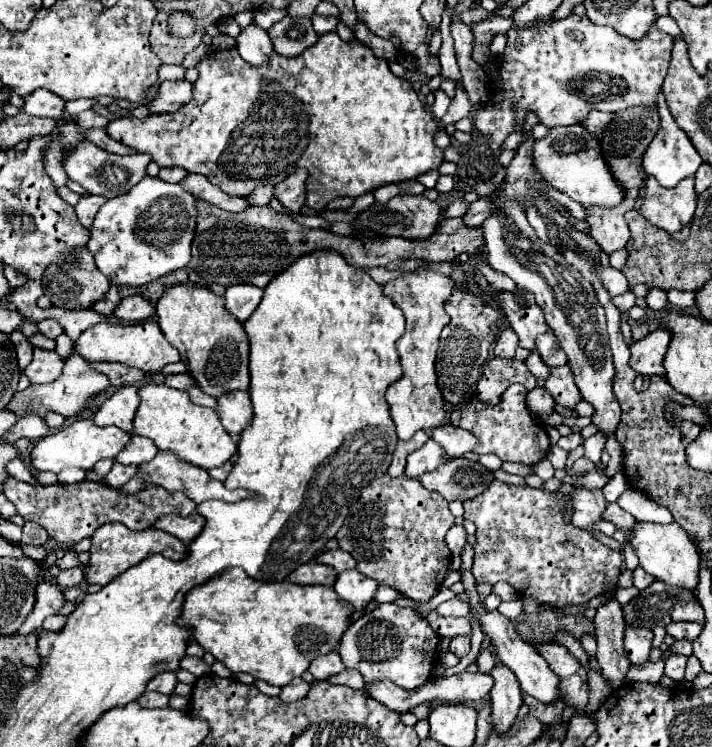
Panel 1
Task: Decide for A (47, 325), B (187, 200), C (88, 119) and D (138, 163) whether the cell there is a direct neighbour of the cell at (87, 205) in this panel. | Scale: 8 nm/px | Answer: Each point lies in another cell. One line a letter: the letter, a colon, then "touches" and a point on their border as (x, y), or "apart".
A: apart
B: touches (95, 214)
C: apart
D: touches (97, 195)

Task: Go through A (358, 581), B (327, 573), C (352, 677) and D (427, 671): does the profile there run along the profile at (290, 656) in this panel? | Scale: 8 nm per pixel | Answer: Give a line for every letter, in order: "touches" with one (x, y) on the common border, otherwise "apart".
A: touches (342, 600)
B: touches (309, 584)
C: apart
D: touches (342, 636)

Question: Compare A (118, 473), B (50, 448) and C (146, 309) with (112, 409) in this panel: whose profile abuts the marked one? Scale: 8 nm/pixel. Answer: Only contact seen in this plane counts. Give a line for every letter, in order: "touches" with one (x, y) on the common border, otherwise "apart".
A: apart
B: touches (108, 426)
C: apart

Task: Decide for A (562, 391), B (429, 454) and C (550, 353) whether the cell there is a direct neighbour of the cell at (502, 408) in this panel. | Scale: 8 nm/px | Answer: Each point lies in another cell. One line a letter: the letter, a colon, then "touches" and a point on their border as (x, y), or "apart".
A: apart
B: apart
C: apart

